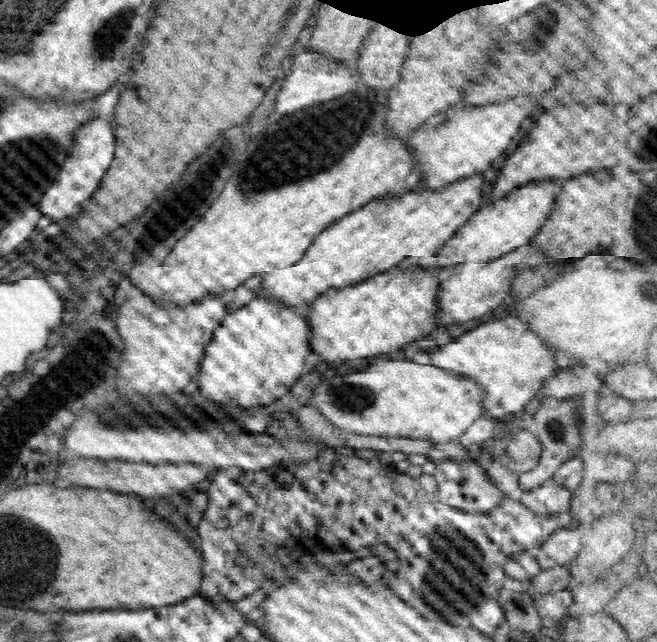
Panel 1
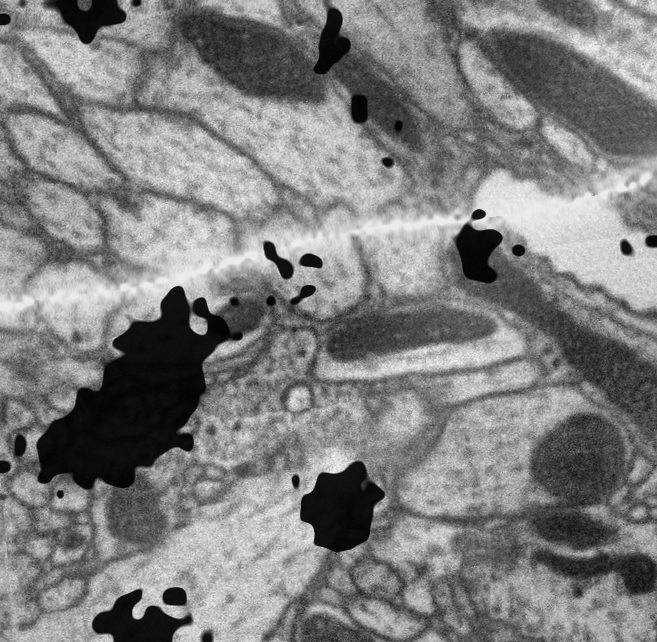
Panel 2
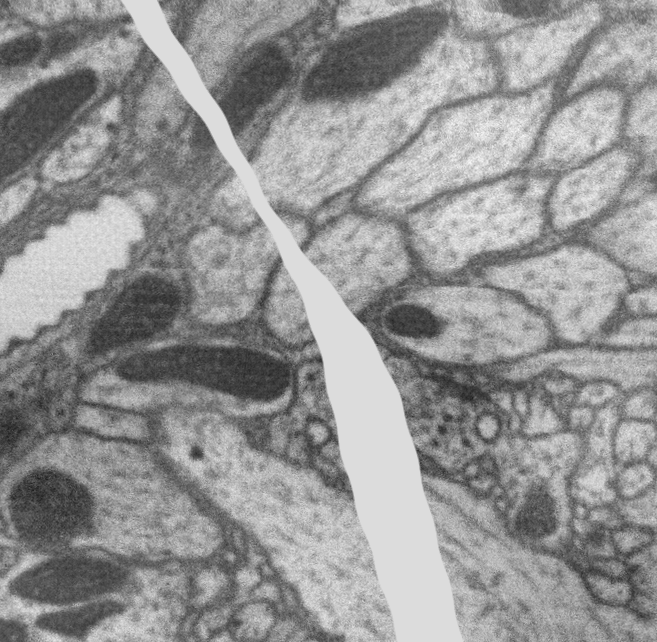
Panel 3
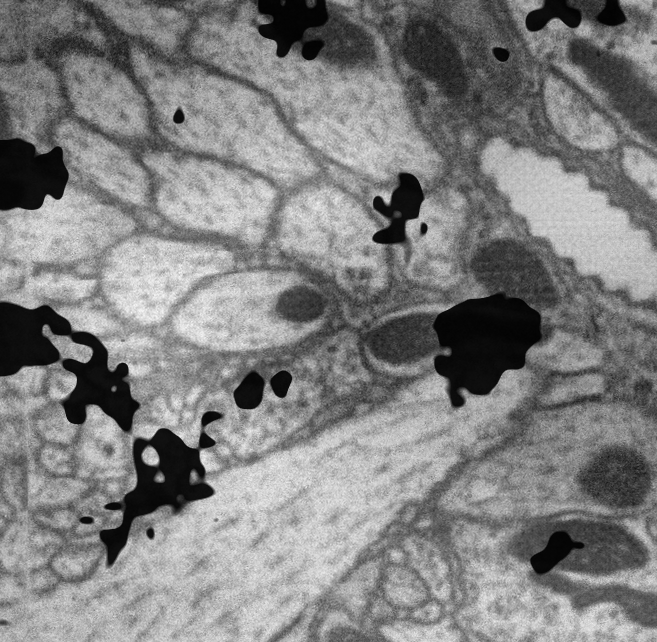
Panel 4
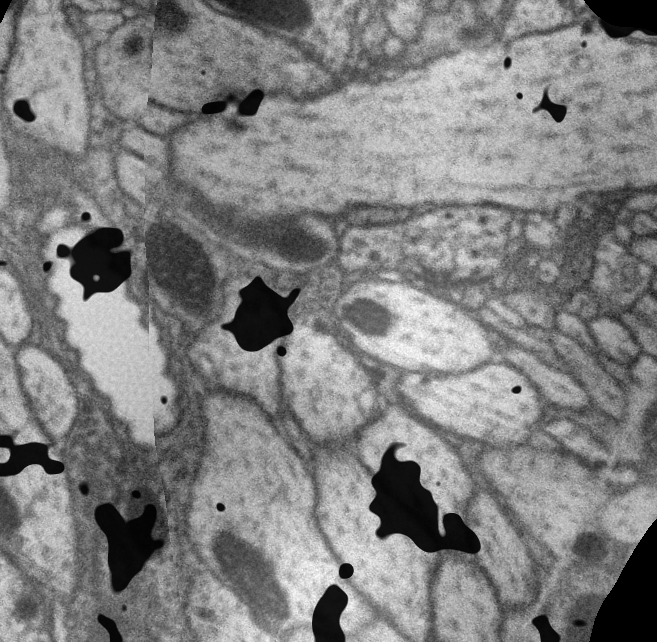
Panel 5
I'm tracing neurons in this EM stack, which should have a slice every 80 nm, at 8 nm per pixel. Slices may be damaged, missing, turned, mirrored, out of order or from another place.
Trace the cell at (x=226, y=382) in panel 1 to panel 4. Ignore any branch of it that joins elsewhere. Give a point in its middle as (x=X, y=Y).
(x=328, y=229)

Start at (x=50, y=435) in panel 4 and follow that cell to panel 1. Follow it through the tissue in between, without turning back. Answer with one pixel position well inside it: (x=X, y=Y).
(x=547, y=499)

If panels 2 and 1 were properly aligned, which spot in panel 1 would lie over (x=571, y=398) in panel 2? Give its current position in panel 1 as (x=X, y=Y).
(x=12, y=498)

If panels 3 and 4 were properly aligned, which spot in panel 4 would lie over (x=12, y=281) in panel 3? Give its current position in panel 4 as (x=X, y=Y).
(x=643, y=246)

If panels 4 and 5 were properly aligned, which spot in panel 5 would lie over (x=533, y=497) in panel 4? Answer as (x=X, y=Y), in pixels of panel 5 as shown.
(x=254, y=45)

